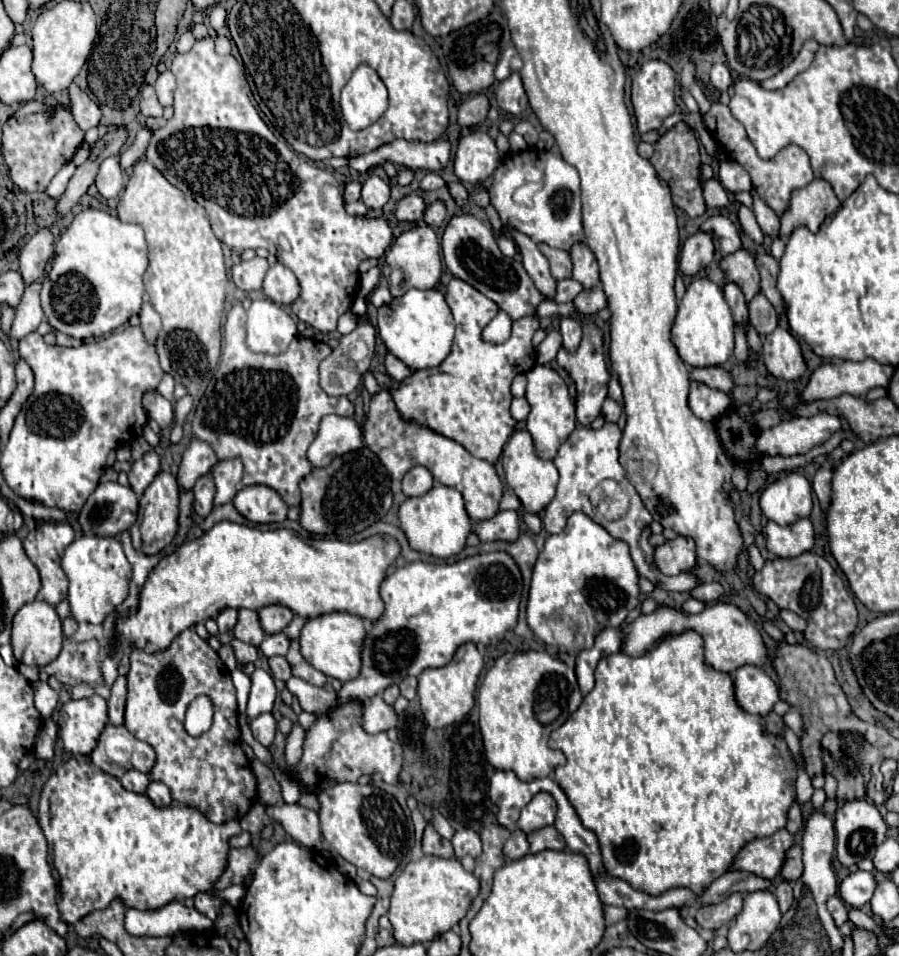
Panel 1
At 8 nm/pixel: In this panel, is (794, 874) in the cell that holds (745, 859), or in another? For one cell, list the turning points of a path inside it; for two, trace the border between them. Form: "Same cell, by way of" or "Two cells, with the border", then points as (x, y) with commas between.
Two cells, with the border (779, 878), (779, 873), (782, 869), (782, 864), (786, 859), (786, 852), (797, 841)

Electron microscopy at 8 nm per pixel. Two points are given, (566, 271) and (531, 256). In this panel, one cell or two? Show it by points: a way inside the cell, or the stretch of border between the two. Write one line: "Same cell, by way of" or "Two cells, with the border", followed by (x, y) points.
Two cells, with the border (538, 245), (540, 252), (542, 252), (542, 254), (548, 259), (550, 272), (557, 281)

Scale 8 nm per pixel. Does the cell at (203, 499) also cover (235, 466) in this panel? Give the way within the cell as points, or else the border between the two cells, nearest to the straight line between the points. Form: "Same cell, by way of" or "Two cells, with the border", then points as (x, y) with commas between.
Two cells, with the border (211, 473), (216, 487), (216, 493), (214, 498), (215, 506)

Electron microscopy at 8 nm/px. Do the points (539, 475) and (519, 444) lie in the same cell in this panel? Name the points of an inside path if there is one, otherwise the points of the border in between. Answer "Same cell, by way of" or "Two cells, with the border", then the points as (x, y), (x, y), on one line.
Same cell, by way of (528, 460)

